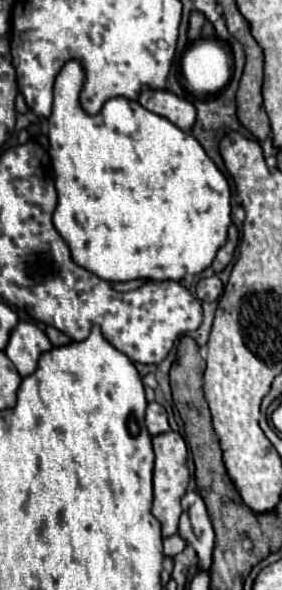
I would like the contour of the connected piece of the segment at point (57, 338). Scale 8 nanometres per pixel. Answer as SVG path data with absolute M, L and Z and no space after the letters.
M48 326L48 328L46 328L46 334L48 334L48 338L50 338L52 346L64 346L64 344L70 344L70 338L68 338L66 334L62 334L60 330L52 328L52 326Z

